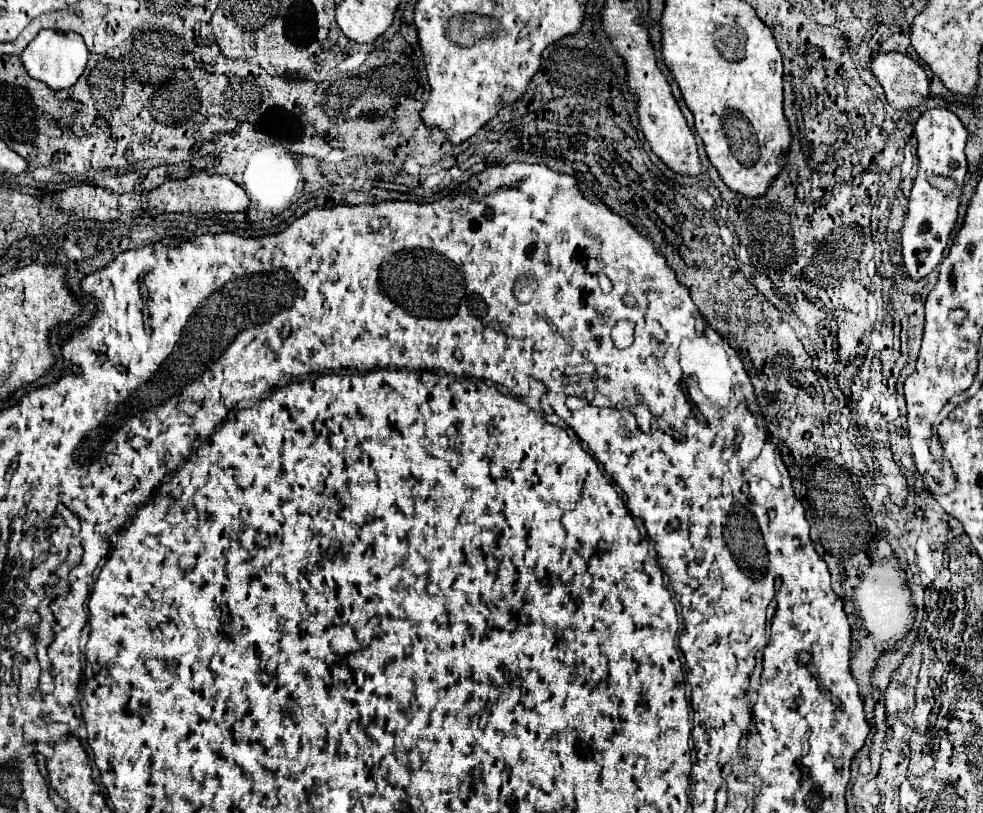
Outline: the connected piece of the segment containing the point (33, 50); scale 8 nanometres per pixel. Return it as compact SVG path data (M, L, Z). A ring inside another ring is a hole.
M43 29L23 51L21 55L23 65L27 69L27 73L39 81L43 81L45 85L49 85L51 89L65 89L77 83L77 79L81 77L81 73L85 71L87 59L89 59L89 51L83 43L83 37L79 33L63 33L63 31L53 31L53 29Z

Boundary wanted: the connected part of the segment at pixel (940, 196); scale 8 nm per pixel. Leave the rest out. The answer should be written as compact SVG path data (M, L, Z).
M931 109L923 113L915 125L915 137L919 141L919 175L913 183L909 197L909 211L903 221L903 259L907 273L913 279L927 277L943 259L949 235L957 223L963 183L967 175L965 141L967 129L955 113L949 109Z

